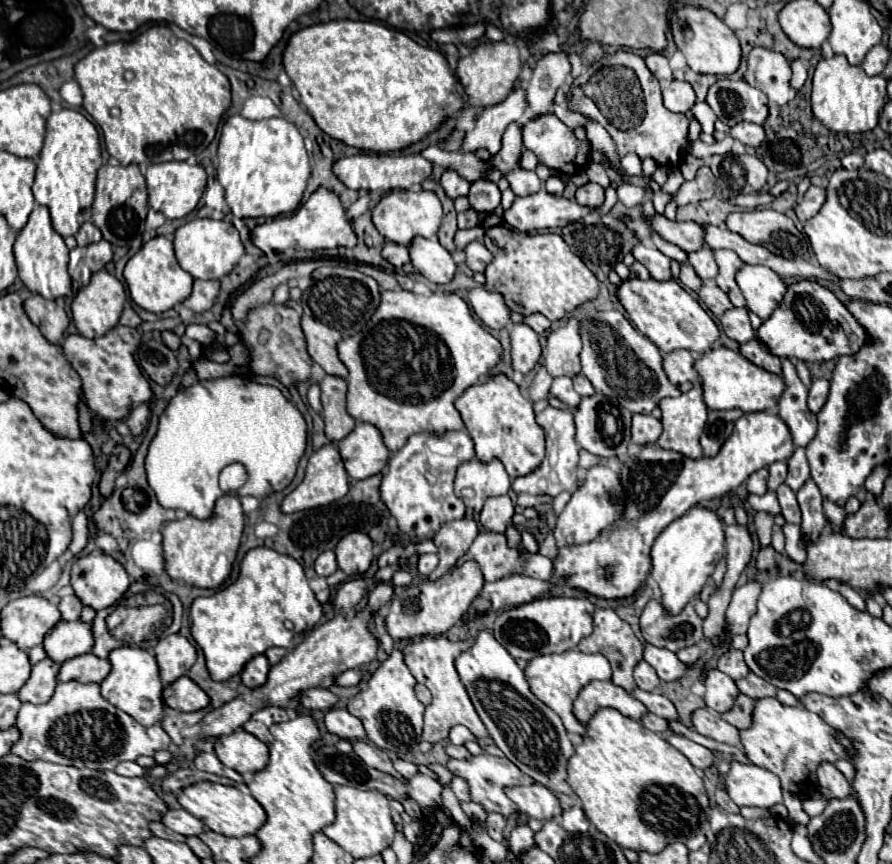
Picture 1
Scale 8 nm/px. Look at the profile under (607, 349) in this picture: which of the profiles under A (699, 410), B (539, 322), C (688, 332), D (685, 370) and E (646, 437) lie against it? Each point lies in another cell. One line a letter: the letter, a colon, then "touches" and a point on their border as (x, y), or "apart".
A: touches (668, 396)
B: apart
C: touches (645, 335)
D: touches (666, 372)
E: touches (642, 413)

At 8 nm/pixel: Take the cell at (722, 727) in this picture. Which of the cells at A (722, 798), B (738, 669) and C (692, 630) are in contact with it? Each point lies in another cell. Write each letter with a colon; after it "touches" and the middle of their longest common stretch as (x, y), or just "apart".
A: apart
B: apart
C: apart

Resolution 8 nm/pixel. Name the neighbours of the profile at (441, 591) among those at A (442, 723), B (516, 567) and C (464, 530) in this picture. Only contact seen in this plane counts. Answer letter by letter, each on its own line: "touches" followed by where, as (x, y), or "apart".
A: touches (420, 636)
B: touches (478, 565)
C: touches (441, 575)

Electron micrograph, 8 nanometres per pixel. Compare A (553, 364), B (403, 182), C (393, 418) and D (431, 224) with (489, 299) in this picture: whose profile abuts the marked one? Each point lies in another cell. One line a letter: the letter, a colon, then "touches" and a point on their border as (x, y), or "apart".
A: apart
B: apart
C: touches (474, 314)
D: apart

